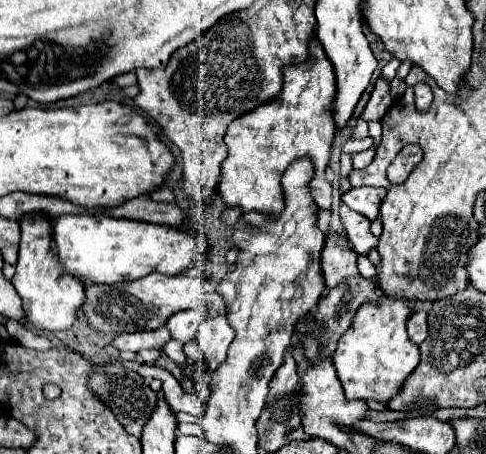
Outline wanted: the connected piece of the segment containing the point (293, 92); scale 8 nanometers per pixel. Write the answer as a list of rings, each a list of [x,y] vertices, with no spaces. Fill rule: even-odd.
[[[317,37],[309,41],[309,59],[303,65],[289,65],[283,67],[283,91],[277,95],[277,99],[271,99],[269,103],[263,103],[261,107],[255,107],[253,111],[237,117],[225,133],[225,145],[229,149],[227,159],[221,165],[221,181],[219,181],[219,193],[223,195],[223,201],[227,207],[243,207],[243,213],[259,211],[259,213],[281,213],[285,207],[283,201],[283,189],[281,189],[281,177],[289,163],[293,163],[299,157],[311,157],[315,165],[315,177],[313,177],[313,199],[319,205],[319,209],[327,209],[332,203],[332,186],[325,181],[325,167],[331,153],[331,143],[335,137],[333,119],[329,113],[329,105],[335,99],[335,73],[331,67],[331,61],[325,57],[325,51]]]

